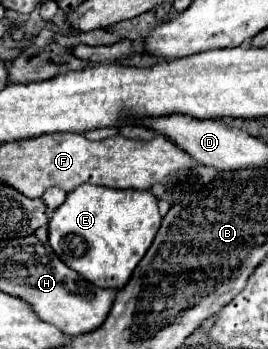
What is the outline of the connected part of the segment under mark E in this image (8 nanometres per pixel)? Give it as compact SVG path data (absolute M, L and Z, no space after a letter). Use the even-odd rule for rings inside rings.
M81 185L49 219L49 245L59 259L101 289L121 289L151 247L161 227L157 199L151 191Z

